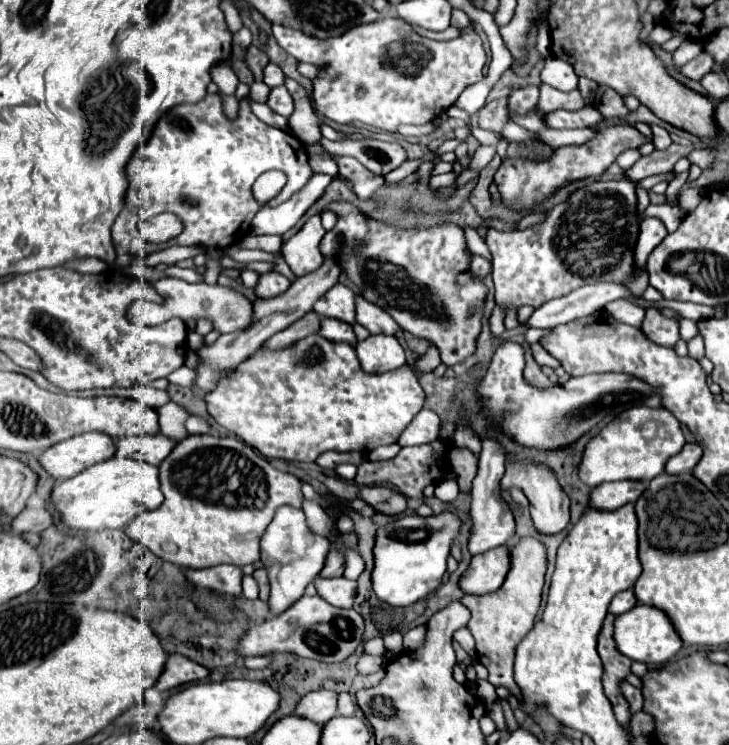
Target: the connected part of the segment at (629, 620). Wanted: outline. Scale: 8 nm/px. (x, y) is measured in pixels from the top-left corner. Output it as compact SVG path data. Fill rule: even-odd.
M640 603L632 611L616 617L614 641L616 641L616 647L622 655L630 657L632 661L652 663L652 665L660 665L660 663L670 661L682 647L682 641L676 635L666 613L656 609L656 607L648 607L648 605L640 605Z

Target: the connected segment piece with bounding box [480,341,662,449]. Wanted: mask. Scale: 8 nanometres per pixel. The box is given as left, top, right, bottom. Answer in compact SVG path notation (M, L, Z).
M504 341L480 381L480 395L488 413L500 423L502 431L522 445L556 449L574 443L598 421L610 413L622 413L636 405L662 407L662 397L642 379L624 373L592 373L582 377L570 377L564 385L552 389L530 387L523 377L526 351L514 341Z

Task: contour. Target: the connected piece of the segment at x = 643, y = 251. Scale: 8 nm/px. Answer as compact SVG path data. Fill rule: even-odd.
M644 217L640 223L640 235L636 243L636 267L644 267L650 251L668 235L664 223L654 217Z

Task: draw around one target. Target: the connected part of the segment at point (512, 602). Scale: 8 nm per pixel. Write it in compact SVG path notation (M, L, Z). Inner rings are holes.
M522 537L518 545L510 549L510 571L502 587L482 597L460 599L460 603L472 611L468 629L476 639L478 661L488 669L488 681L494 687L502 685L510 689L510 693L518 699L520 705L522 705L522 693L514 681L514 655L516 655L516 647L534 625L534 619L540 607L546 567L548 567L548 557L546 557L546 545L542 543L542 539Z

